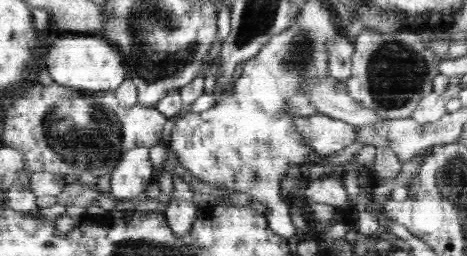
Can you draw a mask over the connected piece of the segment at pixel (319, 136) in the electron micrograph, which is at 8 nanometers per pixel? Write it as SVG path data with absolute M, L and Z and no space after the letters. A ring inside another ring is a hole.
M322 113L295 116L294 124L304 142L322 157L334 156L356 143L355 126Z

